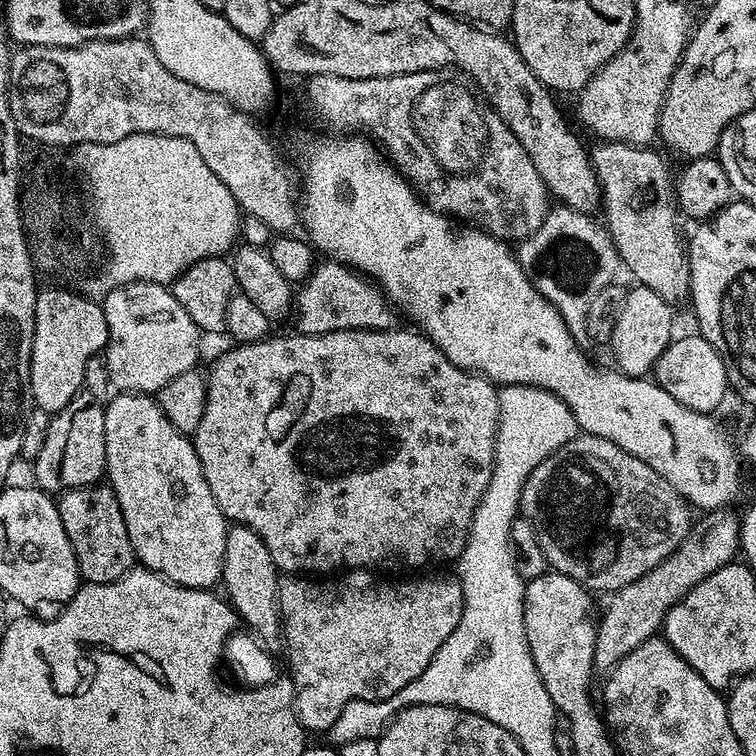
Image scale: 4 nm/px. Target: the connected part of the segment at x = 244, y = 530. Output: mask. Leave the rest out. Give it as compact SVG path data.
M232 524L226 534L226 550L224 551L224 575L222 588L225 588L226 599L232 605L233 612L241 621L248 623L247 631L268 650L284 648L284 626L280 615L280 598L278 595L278 569L274 558L270 558L270 550L266 550L266 542L254 534L254 530L245 524Z

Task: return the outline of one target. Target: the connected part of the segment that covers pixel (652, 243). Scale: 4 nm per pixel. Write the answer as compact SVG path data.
M606 140L603 142L593 143L590 148L592 165L596 171L596 177L600 183L600 194L602 197L602 213L604 212L603 223L606 225L608 235L612 238L612 244L616 247L616 253L620 255L620 263L633 276L635 283L642 288L654 290L654 294L658 294L665 302L673 306L679 306L680 303L689 299L692 291L692 279L690 278L690 270L688 269L688 254L686 251L685 241L680 241L680 228L676 225L676 216L678 217L678 208L674 203L673 179L668 178L668 168L664 165L664 160L655 152L655 147L641 146L639 144L623 144L621 140Z

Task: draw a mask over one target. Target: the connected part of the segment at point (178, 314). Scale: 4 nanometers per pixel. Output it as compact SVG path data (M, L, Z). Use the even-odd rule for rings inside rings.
M134 282L121 288L115 288L102 300L109 327L108 344L102 351L104 368L108 376L117 384L120 392L142 392L155 394L166 382L178 378L178 374L193 371L197 367L196 359L200 356L200 327L182 310L182 302L165 285L150 282Z

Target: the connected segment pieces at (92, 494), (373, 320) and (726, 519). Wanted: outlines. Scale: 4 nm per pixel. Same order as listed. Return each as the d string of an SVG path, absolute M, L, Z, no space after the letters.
M103 483L91 488L75 488L59 497L58 507L81 577L90 584L112 584L125 576L133 567L134 557L130 534L126 534L126 522L122 518L122 506L118 506L118 498L111 488Z
M331 258L317 263L294 296L294 316L300 319L299 331L306 336L330 334L342 330L365 328L382 332L393 327L397 309L379 284L365 278L355 268Z
M731 507L714 508L703 513L704 516L693 523L691 531L680 544L678 550L647 571L641 578L630 582L622 590L611 593L608 606L601 613L595 640L595 669L611 671L617 662L628 656L642 644L651 639L662 627L665 614L682 597L690 592L714 570L733 563L740 552L740 516L732 513Z

